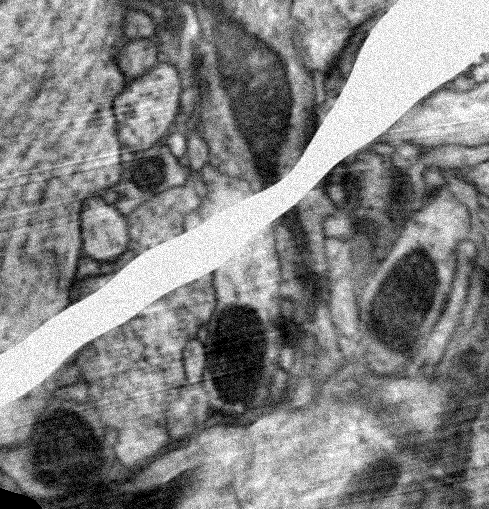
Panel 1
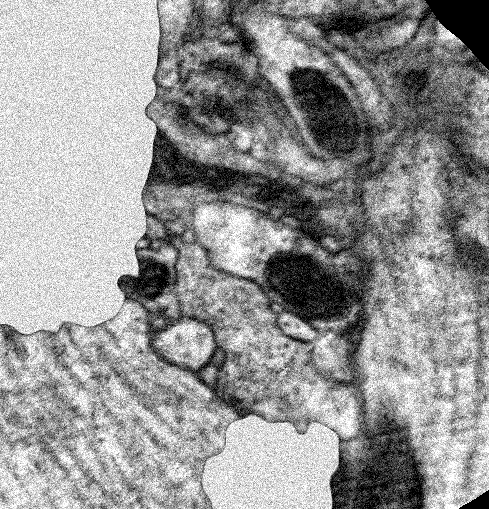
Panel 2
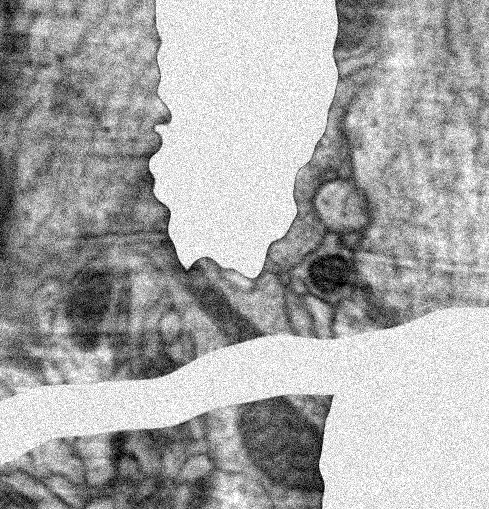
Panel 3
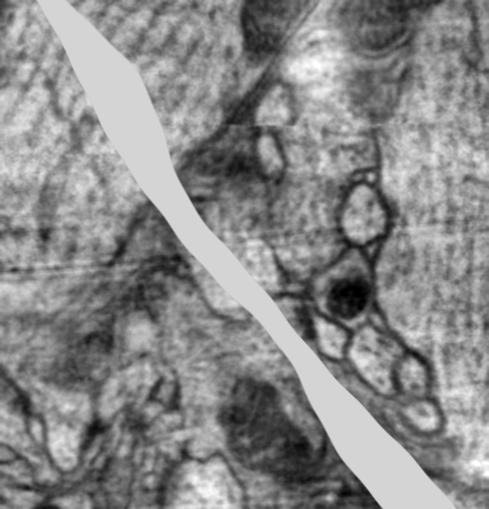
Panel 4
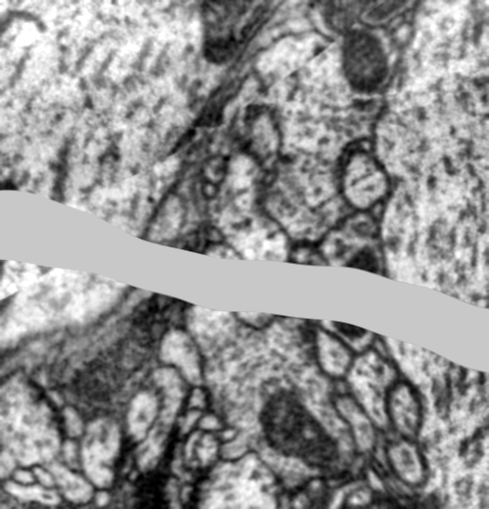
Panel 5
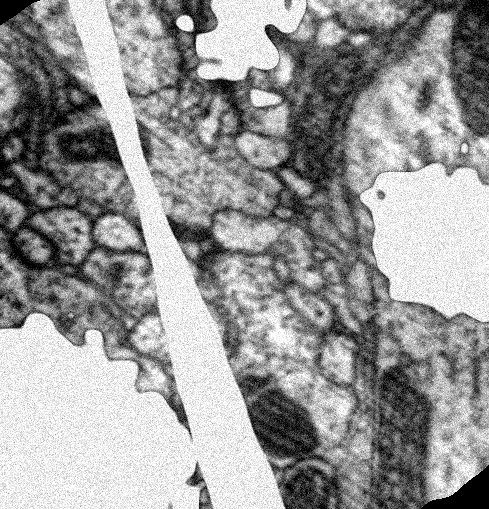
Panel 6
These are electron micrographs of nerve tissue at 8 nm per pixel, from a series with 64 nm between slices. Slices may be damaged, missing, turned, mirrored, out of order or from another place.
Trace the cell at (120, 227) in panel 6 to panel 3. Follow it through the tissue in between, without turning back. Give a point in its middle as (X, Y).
(322, 314)

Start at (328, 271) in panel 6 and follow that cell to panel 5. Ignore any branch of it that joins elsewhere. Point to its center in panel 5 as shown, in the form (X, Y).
(213, 172)

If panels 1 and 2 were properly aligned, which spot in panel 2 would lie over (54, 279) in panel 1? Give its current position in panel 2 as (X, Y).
(205, 410)

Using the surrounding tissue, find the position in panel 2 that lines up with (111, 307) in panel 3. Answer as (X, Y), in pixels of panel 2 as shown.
(304, 120)

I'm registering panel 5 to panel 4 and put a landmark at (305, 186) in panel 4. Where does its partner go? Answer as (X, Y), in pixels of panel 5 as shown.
(302, 161)

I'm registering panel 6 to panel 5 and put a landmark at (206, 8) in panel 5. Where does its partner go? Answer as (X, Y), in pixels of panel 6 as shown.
(426, 407)

